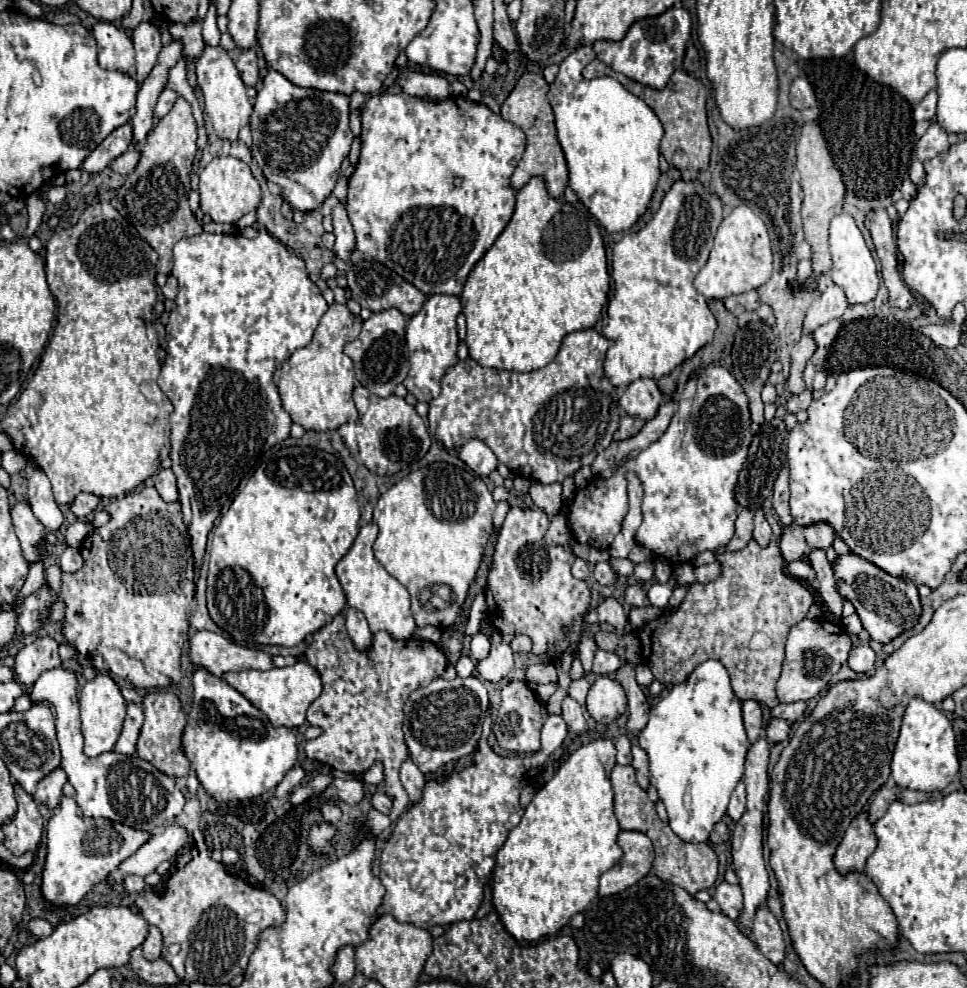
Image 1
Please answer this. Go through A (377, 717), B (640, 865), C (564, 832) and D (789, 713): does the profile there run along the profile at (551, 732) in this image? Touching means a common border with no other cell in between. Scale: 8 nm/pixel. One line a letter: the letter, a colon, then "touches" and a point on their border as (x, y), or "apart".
A: touches (402, 814)
B: apart
C: touches (506, 837)
D: apart

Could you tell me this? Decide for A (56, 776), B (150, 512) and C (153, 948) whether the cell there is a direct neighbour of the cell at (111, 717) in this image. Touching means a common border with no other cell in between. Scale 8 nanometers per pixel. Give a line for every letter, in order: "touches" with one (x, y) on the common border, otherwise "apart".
A: apart
B: touches (108, 673)
C: apart

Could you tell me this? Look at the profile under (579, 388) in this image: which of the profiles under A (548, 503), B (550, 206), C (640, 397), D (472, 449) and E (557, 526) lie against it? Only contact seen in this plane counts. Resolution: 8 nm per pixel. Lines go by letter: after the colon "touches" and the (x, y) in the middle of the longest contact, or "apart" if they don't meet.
A: touches (544, 482)
B: touches (536, 368)
C: touches (618, 400)
D: touches (483, 442)
E: apart

